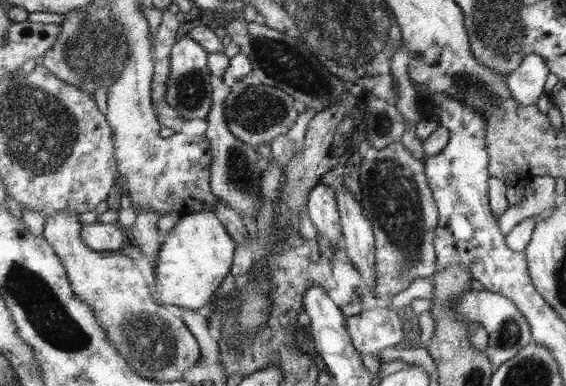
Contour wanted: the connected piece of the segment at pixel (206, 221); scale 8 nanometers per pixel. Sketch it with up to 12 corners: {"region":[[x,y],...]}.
{"region":[[212,211],[179,218],[154,270],[160,304],[208,309],[234,262]]}

